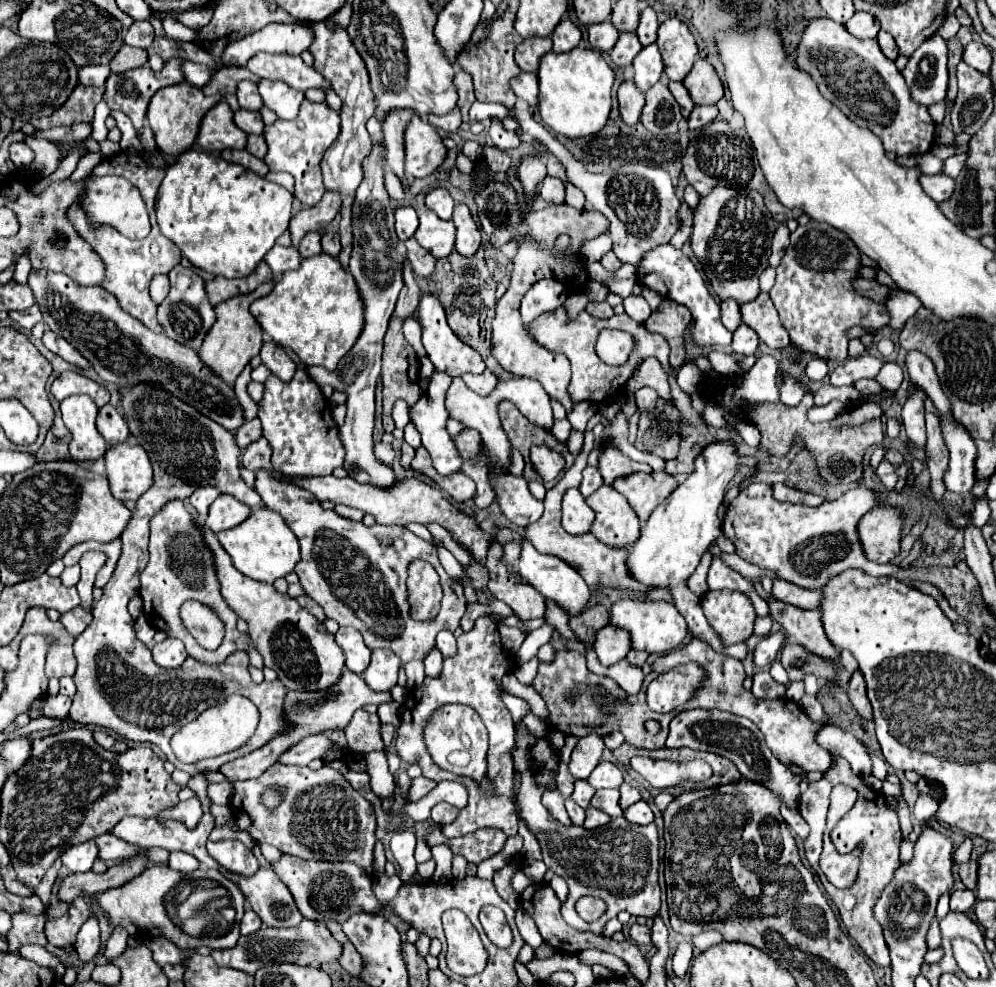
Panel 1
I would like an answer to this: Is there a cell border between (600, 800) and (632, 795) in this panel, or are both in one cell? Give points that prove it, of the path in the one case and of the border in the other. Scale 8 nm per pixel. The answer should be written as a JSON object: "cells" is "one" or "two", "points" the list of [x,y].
{"cells":"two","points":[[619,789],[621,794],[620,806],[623,808],[623,810]]}

